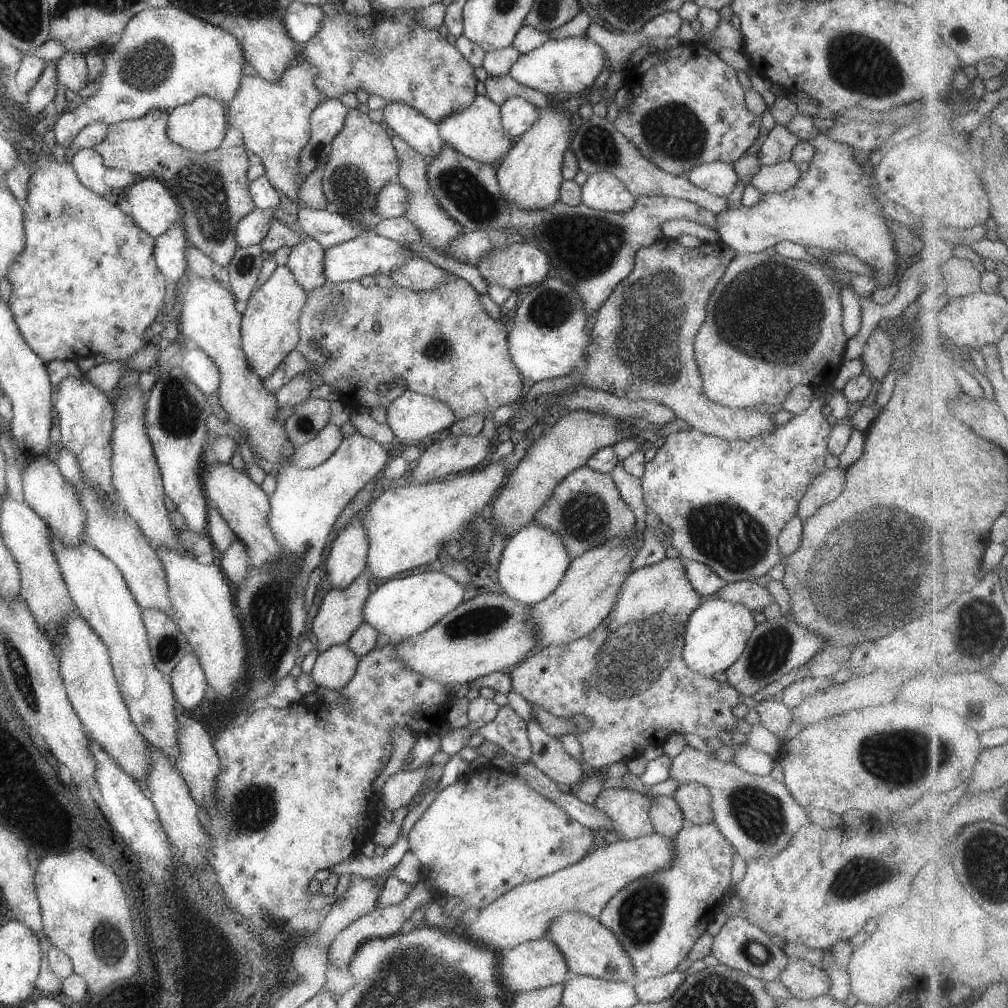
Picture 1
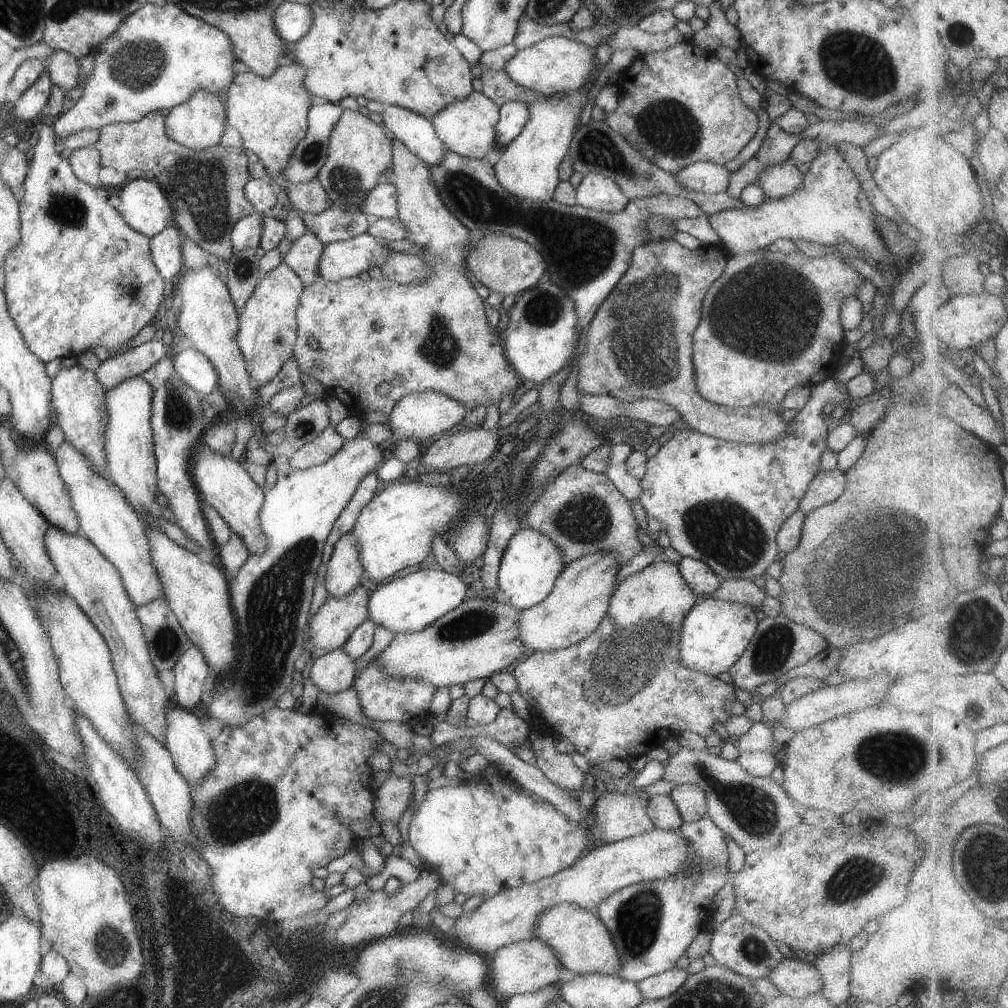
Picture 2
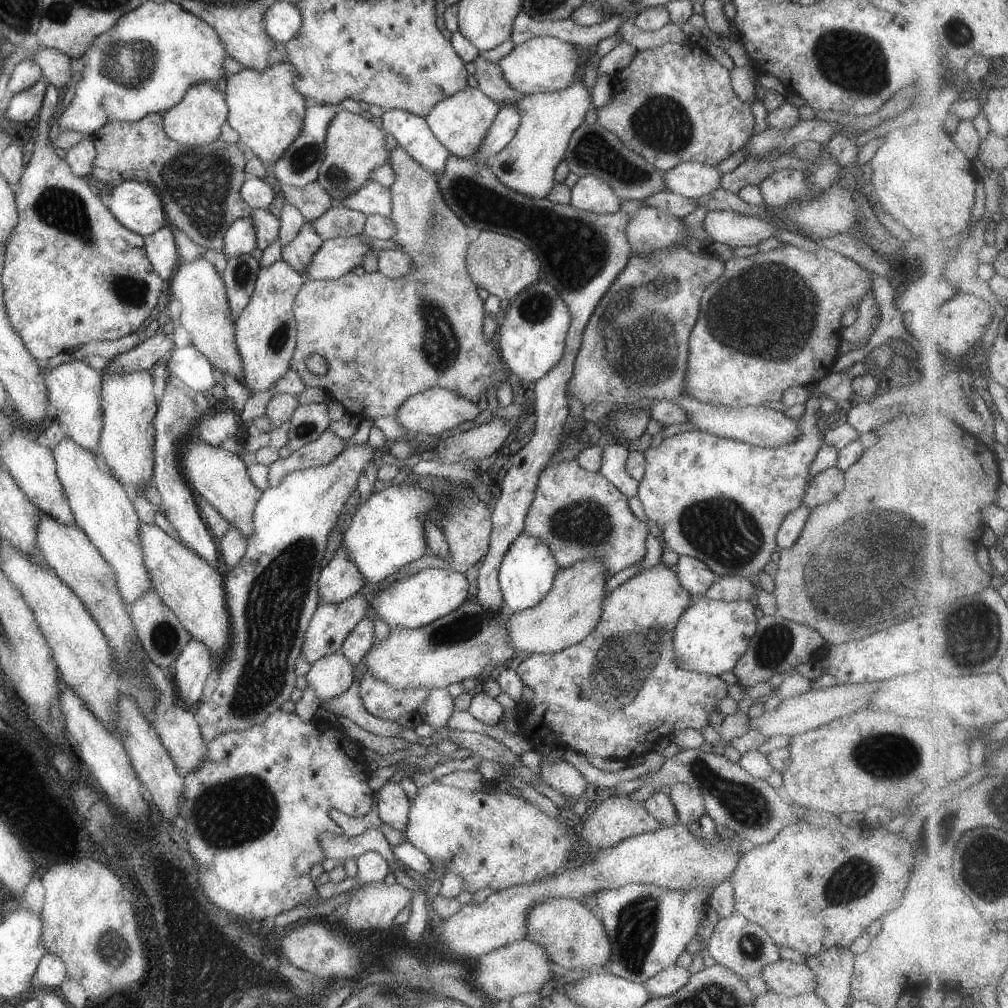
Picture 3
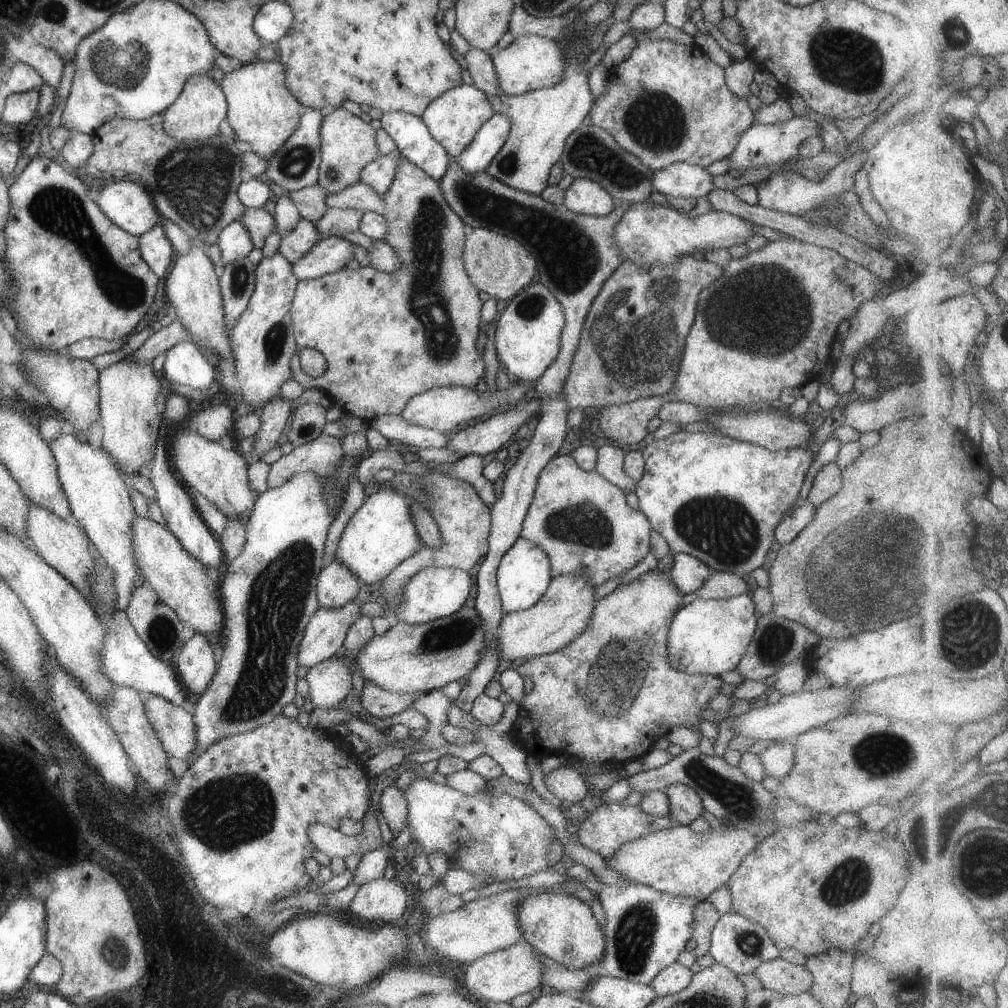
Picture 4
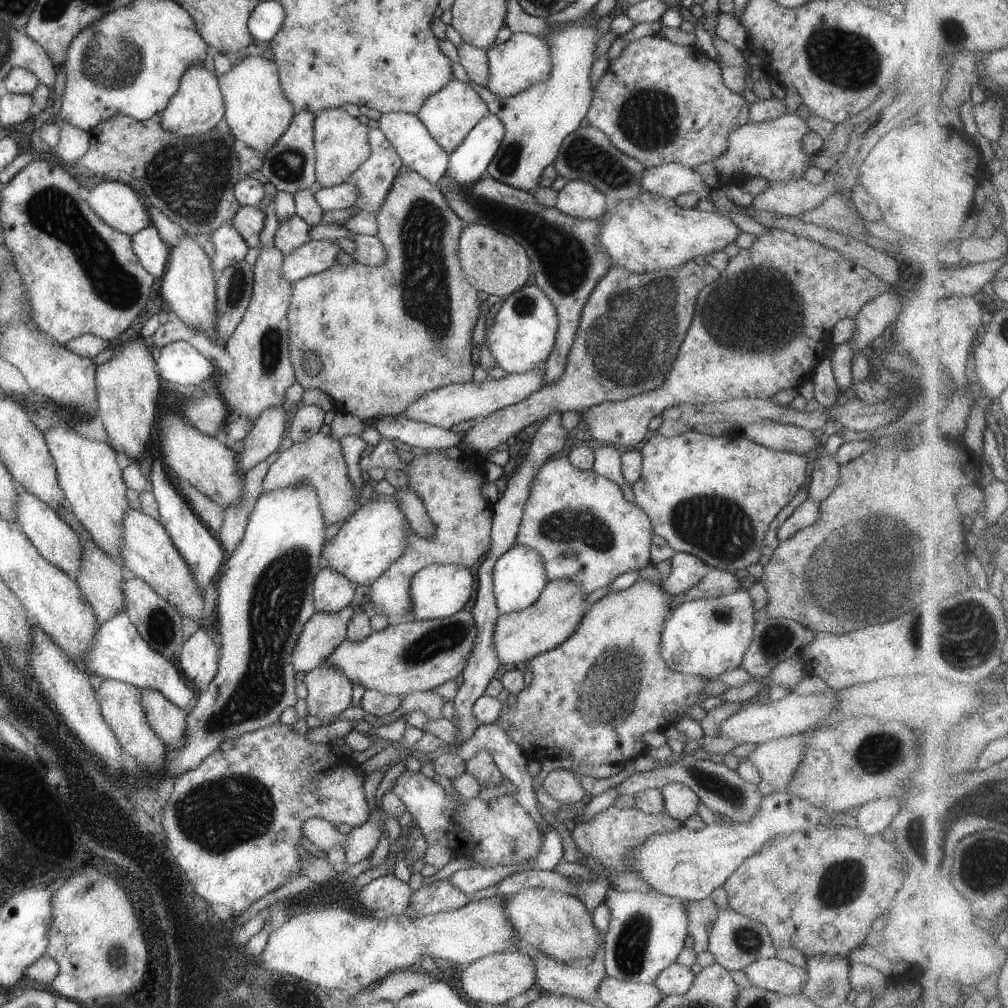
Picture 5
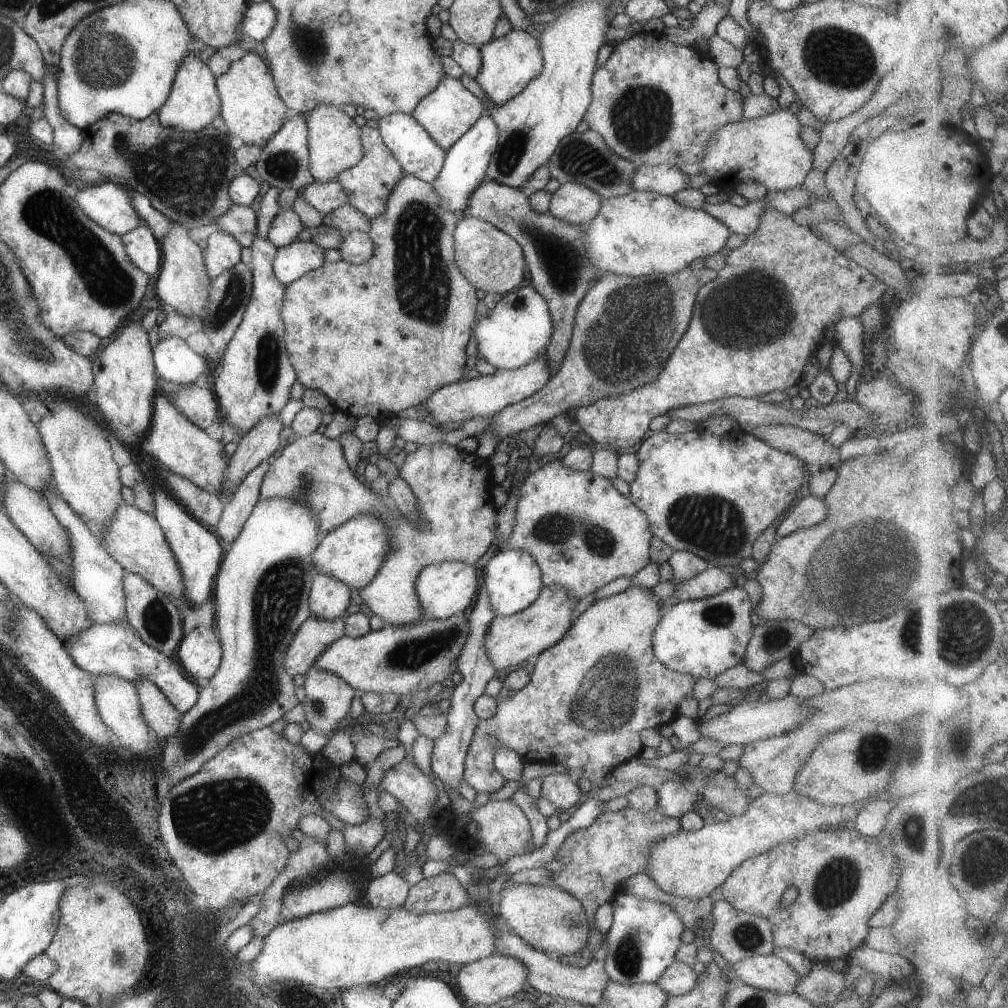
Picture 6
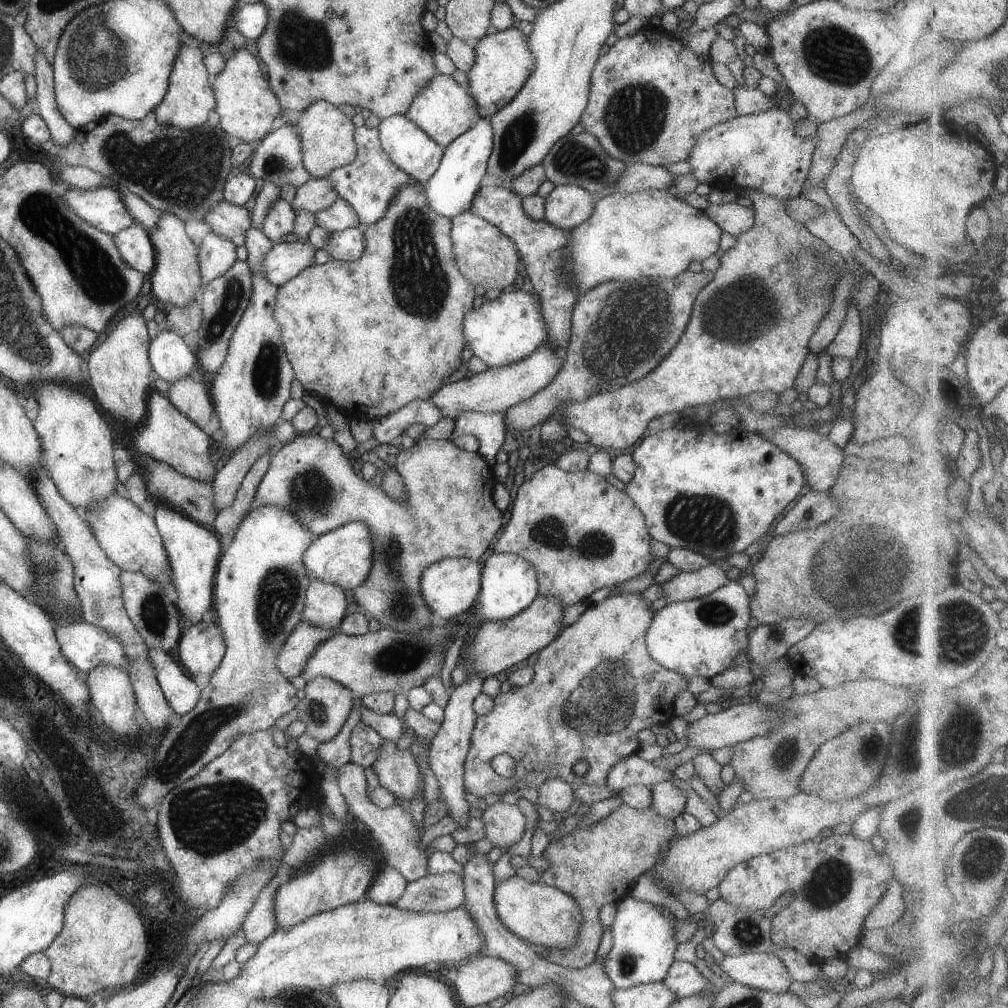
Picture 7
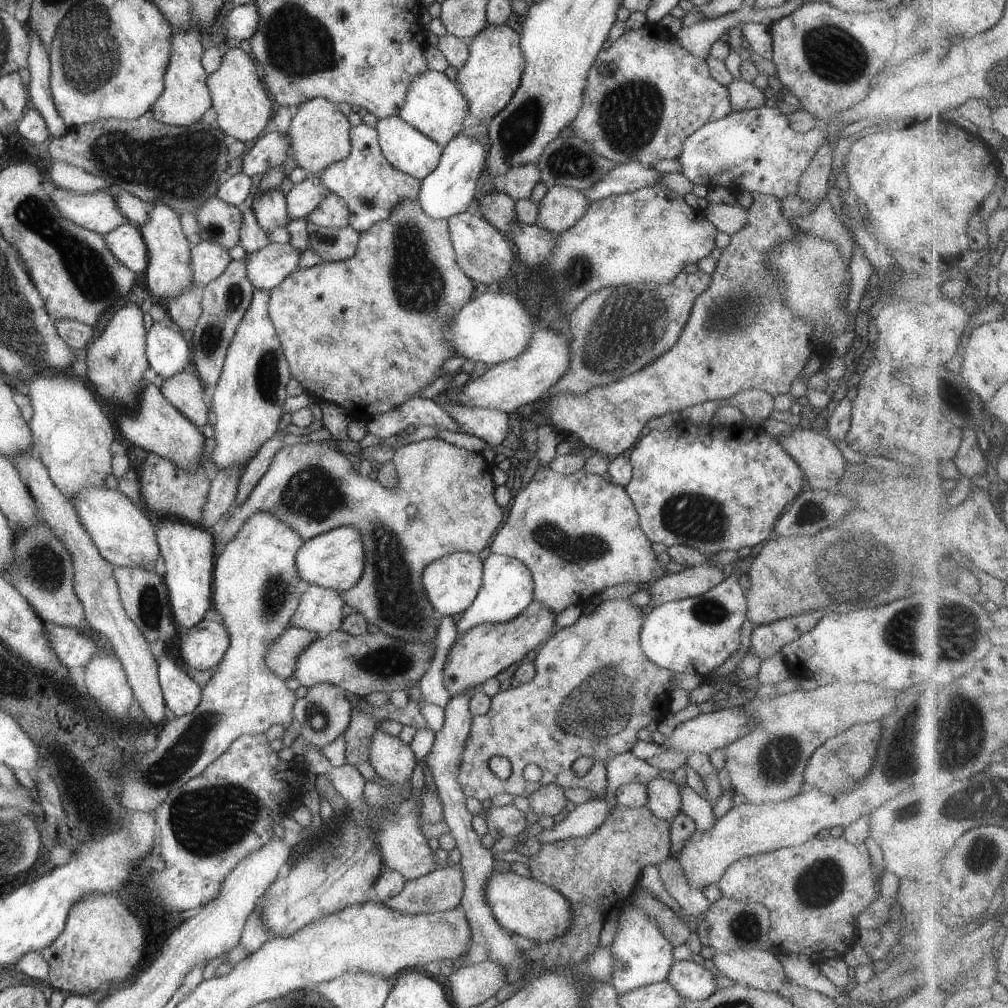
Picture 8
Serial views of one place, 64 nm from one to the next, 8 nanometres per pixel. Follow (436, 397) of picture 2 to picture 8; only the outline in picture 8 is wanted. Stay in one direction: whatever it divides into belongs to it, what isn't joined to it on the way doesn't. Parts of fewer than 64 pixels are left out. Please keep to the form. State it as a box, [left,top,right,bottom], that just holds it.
[441,327,570,413]

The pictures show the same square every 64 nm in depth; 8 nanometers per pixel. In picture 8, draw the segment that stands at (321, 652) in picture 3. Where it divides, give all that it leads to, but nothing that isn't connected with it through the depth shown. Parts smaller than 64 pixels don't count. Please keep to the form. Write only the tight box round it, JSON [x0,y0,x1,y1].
[265,627,321,679]

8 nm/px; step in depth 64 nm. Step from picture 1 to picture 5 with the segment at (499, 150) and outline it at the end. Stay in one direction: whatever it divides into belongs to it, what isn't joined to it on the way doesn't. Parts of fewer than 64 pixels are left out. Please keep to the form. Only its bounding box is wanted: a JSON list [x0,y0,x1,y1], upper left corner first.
[416,78,490,154]

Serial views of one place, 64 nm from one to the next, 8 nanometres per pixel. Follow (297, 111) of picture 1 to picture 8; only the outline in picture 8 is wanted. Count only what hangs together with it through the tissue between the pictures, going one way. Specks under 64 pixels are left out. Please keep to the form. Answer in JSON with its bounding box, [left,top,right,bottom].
[207,47,275,144]

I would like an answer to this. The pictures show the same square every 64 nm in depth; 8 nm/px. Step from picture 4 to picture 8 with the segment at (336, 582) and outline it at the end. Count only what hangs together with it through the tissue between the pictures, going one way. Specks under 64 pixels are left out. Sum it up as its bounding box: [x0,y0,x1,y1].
[290,585,344,636]

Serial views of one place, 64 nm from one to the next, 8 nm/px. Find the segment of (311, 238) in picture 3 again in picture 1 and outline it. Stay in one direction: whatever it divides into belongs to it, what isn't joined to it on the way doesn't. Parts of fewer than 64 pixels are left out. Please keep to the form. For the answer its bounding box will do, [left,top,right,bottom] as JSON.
[287,239,328,293]

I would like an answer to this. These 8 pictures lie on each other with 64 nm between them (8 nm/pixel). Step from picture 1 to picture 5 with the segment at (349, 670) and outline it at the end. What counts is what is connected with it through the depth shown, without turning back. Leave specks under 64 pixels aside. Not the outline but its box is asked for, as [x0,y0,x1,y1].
[305,664,353,722]

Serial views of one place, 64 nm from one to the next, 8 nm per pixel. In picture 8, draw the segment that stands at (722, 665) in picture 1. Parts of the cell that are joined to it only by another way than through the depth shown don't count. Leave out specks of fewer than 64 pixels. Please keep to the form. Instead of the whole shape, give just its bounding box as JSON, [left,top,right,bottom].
[640,572,747,679]

